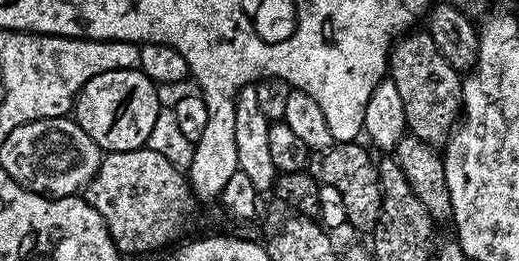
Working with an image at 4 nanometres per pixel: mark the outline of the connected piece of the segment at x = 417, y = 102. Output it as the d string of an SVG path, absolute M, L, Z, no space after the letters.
M406 32L392 43L387 55L387 74L403 100L407 130L410 135L434 148L444 147L462 113L462 75L447 64L428 32Z

